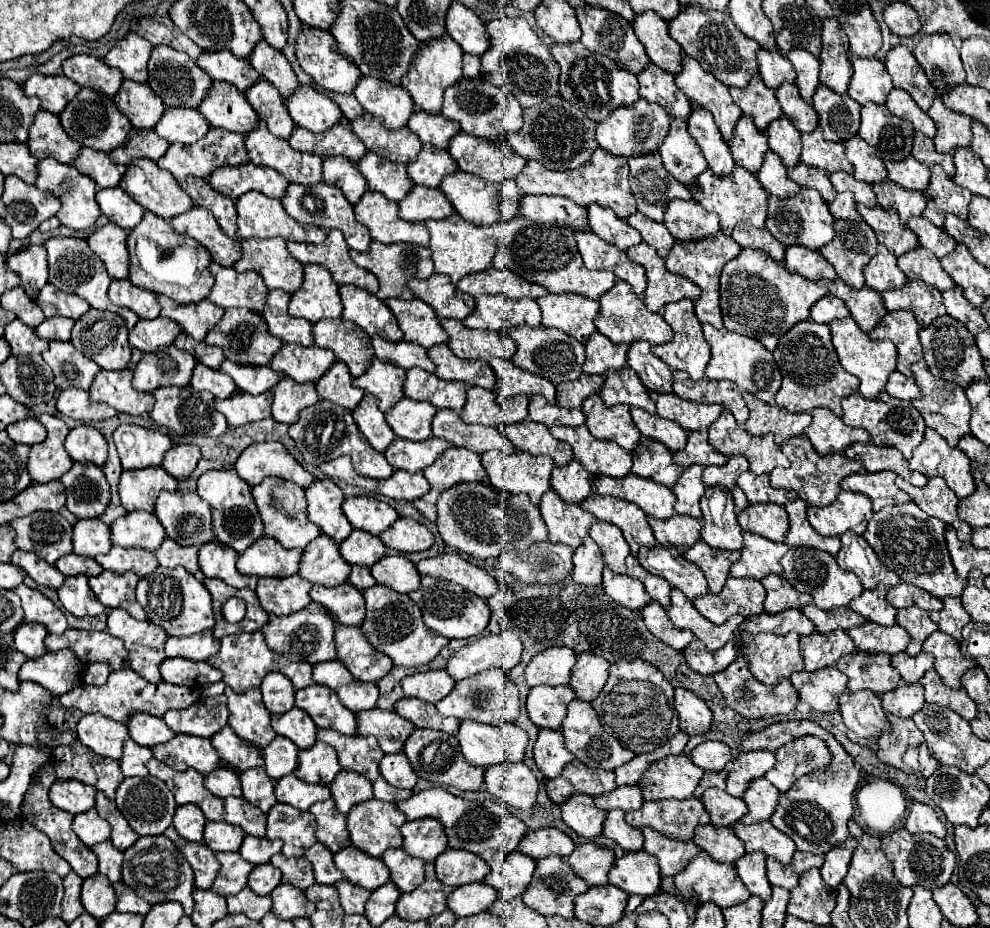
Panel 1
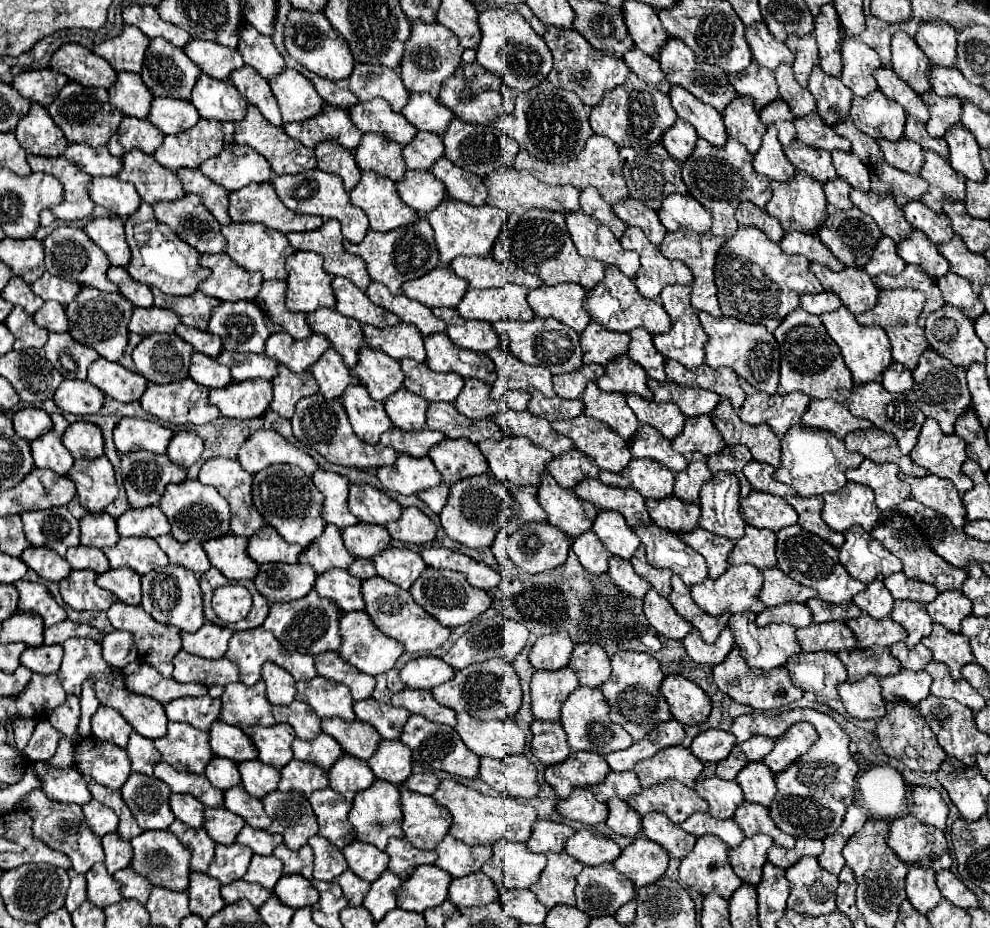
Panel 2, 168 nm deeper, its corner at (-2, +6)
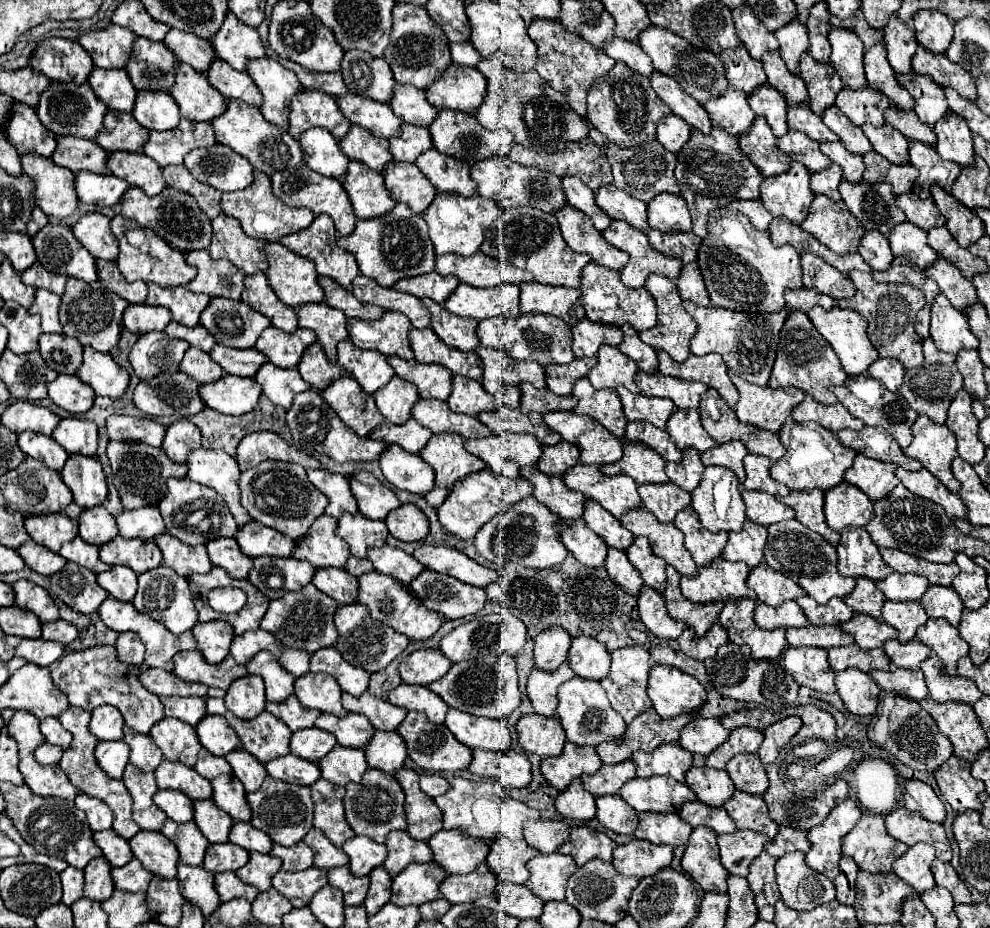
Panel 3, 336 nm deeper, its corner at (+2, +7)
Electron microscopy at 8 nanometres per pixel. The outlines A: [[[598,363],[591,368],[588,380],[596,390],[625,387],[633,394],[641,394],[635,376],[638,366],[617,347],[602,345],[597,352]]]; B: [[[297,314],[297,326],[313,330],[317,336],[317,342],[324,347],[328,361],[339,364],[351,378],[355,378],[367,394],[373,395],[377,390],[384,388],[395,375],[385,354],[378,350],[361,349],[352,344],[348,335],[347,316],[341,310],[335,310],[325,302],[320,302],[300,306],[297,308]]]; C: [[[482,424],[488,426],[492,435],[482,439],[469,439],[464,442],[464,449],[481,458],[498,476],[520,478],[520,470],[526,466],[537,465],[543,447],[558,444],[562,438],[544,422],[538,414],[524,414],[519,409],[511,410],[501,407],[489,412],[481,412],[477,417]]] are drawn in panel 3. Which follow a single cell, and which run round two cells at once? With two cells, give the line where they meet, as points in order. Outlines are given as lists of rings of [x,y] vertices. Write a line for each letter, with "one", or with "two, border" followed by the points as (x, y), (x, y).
A: one
B: two, border (349, 339), (343, 339), (336, 346), (337, 362)
C: two, border (493, 433), (531, 433), (542, 447)

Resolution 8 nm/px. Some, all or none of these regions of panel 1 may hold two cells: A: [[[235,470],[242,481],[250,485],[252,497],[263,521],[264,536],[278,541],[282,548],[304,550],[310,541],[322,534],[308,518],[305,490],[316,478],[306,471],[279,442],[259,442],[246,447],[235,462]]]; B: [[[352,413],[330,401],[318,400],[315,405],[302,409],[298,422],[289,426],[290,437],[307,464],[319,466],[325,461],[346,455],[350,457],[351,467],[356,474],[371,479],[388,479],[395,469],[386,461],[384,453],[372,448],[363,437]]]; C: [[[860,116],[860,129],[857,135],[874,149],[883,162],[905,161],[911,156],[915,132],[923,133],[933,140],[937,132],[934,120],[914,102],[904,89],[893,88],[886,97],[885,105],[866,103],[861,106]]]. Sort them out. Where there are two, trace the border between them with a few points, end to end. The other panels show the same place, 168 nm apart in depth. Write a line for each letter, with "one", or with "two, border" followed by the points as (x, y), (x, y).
A: two, border (251, 487), (265, 476), (276, 476), (290, 480), (305, 489)
B: one
C: two, border (885, 105), (892, 113), (907, 120), (915, 131)

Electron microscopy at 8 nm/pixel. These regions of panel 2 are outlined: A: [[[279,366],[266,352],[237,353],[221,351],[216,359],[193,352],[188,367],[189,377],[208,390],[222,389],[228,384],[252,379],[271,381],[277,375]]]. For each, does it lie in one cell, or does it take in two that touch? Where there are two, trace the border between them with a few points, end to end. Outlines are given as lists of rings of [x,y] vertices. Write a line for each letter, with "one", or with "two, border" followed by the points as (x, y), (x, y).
A: two, border (215, 361), (220, 362), (228, 369), (233, 381)

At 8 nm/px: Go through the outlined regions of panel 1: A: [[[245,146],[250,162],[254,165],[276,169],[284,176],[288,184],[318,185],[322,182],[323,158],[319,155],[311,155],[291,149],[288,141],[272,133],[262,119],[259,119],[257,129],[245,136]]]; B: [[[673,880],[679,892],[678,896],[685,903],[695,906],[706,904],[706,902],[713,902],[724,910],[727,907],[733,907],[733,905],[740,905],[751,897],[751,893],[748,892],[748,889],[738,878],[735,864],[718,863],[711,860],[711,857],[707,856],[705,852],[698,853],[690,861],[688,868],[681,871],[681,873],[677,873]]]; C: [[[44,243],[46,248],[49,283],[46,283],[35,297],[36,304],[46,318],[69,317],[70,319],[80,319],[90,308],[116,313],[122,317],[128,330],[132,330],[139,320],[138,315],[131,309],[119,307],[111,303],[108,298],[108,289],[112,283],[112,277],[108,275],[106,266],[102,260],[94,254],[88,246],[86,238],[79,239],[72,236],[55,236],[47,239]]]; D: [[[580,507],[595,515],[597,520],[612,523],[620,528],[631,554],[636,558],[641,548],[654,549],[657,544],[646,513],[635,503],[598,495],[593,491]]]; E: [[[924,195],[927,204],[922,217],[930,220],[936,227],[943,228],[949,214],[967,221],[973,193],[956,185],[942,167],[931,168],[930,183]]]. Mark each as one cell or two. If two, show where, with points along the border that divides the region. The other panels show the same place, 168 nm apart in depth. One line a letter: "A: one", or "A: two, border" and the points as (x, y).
A: one
B: one
C: two, border (49, 282), (65, 292), (77, 294), (91, 307)
D: one
E: one

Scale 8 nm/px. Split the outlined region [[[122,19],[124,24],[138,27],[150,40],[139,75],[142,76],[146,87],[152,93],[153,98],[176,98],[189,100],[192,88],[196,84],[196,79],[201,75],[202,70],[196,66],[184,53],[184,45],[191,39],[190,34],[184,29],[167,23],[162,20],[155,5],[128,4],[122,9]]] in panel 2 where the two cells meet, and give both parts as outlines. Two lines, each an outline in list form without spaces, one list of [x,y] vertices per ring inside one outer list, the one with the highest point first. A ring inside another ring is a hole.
[[[128,4],[122,9],[122,19],[124,24],[138,27],[139,31],[142,31],[149,39],[160,37],[176,47],[184,48],[185,43],[191,39],[190,34],[184,29],[162,20],[153,4],[144,6]]]
[[[155,37],[150,40],[139,75],[142,76],[146,87],[152,93],[153,98],[176,98],[189,100],[192,88],[196,84],[196,79],[202,70],[196,66],[191,59],[184,53],[184,49],[176,47],[166,39]]]

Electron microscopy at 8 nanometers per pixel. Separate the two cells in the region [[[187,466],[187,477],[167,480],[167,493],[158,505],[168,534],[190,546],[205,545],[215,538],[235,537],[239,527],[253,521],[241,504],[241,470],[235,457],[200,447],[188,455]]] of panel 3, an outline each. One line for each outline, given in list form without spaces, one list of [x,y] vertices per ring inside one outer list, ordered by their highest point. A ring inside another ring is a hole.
[[[200,447],[188,455],[187,466],[187,477],[190,480],[211,487],[220,494],[238,527],[253,521],[241,504],[241,470],[235,457],[222,450],[207,450]]]
[[[188,477],[169,478],[167,493],[158,507],[165,522],[165,531],[190,546],[205,545],[215,538],[235,537],[239,529],[220,494]]]

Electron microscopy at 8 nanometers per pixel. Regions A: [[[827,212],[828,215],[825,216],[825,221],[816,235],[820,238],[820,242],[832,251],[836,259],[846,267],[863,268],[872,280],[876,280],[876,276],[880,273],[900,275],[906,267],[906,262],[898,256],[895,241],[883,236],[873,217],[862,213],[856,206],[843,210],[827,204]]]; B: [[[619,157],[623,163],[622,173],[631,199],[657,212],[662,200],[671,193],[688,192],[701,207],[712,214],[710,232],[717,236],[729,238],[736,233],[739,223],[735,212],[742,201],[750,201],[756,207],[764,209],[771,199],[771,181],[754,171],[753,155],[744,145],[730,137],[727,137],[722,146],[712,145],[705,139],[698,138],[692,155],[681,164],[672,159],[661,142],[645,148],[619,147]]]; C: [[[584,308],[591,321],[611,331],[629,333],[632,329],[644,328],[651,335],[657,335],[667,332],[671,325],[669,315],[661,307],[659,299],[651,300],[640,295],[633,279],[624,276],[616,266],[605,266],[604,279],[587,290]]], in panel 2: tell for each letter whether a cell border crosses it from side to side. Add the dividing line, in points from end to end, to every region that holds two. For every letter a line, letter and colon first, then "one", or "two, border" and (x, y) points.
A: two, border (882, 235), (875, 243), (873, 251), (863, 267)
B: two, border (681, 164), (680, 174), (687, 191)
C: one

